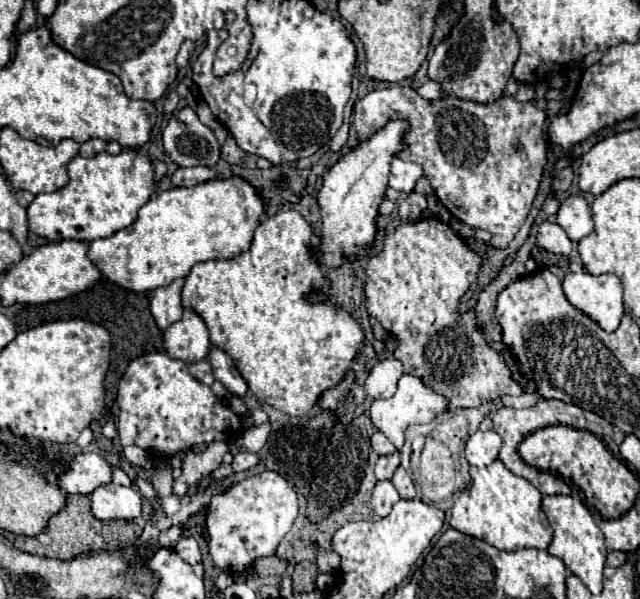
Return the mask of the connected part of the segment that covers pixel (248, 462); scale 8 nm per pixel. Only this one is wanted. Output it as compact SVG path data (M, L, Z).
M248 451L238 453L238 455L234 457L234 461L232 461L232 469L234 469L234 471L248 471L248 469L252 469L252 467L256 467L256 465L258 465L258 455L248 453Z

